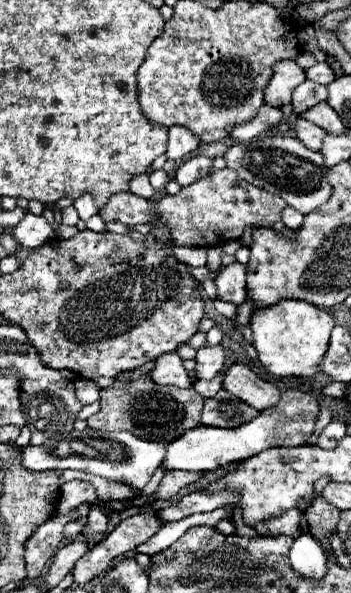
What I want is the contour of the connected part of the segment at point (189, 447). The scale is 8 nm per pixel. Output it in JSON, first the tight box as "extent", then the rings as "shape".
{"extent":[162,389,320,471],"shape":[[[288,389],[282,391],[280,403],[264,409],[258,417],[252,421],[236,427],[236,429],[222,429],[222,427],[208,427],[208,425],[198,425],[196,429],[184,433],[176,441],[166,445],[166,455],[162,459],[162,469],[174,471],[174,469],[184,469],[184,471],[210,471],[224,467],[228,463],[244,461],[264,449],[270,447],[298,447],[308,443],[310,435],[314,433],[316,417],[320,413],[318,401],[310,393],[302,393],[298,389]]]}

